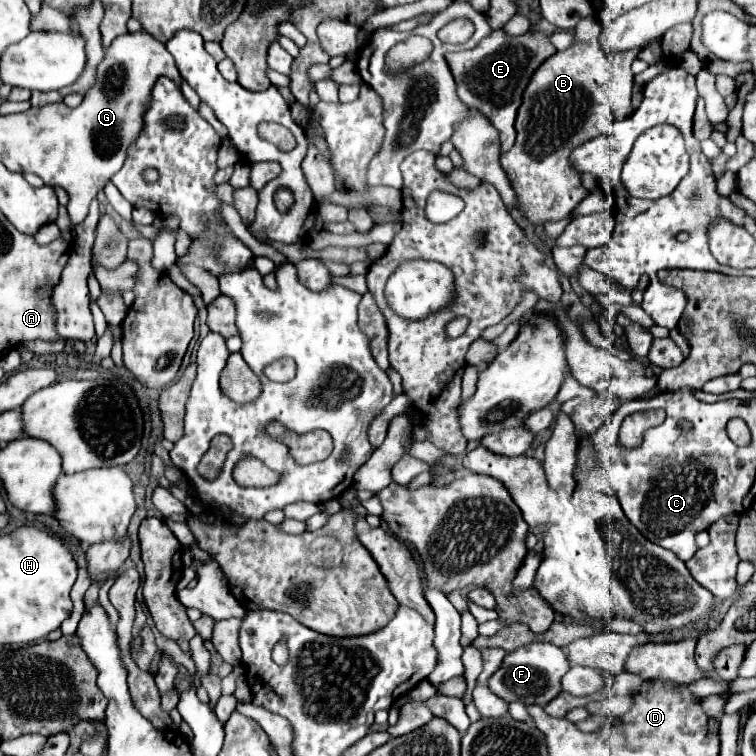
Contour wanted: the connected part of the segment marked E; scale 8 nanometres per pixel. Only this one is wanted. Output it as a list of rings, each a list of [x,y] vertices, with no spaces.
[[[493,30],[475,48],[463,52],[449,52],[445,60],[457,84],[457,96],[471,108],[477,108],[497,128],[501,140],[501,154],[509,152],[515,142],[515,116],[521,104],[521,94],[531,80],[531,74],[557,50],[549,38],[539,32],[521,36],[507,36],[503,30]]]

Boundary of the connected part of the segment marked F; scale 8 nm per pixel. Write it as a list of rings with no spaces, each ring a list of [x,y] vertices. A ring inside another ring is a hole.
[[[531,642],[507,654],[501,666],[489,676],[487,686],[491,692],[495,692],[507,702],[523,702],[525,706],[531,706],[531,704],[545,706],[555,696],[561,694],[561,676],[567,670],[569,670],[567,654],[561,648],[547,642]]]

